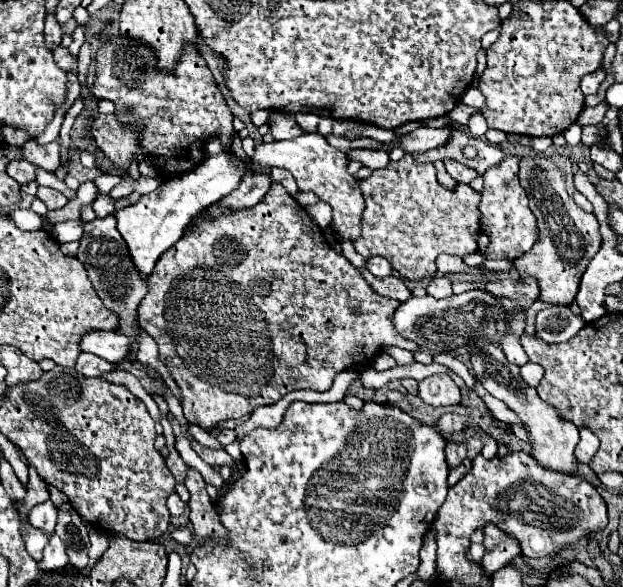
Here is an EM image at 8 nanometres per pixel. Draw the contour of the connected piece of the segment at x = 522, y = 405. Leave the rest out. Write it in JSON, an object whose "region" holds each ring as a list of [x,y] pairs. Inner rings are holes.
{"region":[[[467,342],[465,348],[469,350],[471,358],[471,368],[473,368],[473,376],[483,384],[483,388],[495,396],[497,400],[503,400],[527,426],[527,434],[531,438],[531,454],[537,462],[541,462],[541,466],[549,468],[549,470],[557,470],[563,474],[575,474],[577,472],[577,458],[573,454],[577,442],[579,442],[579,430],[571,420],[565,420],[559,416],[559,412],[549,406],[547,402],[543,402],[537,396],[535,388],[529,388],[521,374],[519,374],[519,366],[513,366],[507,362],[505,354],[501,352],[499,346],[495,344],[477,344],[477,342]]]}

